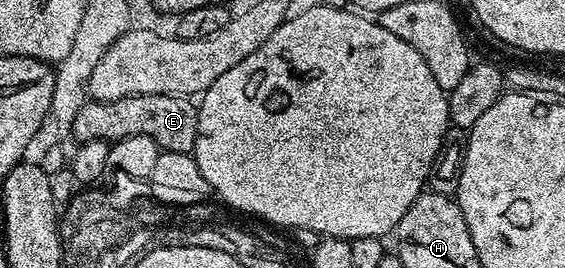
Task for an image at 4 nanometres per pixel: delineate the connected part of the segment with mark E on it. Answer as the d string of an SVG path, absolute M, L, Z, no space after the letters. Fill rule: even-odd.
M140 94L112 102L90 100L80 114L76 114L76 122L69 131L74 133L74 139L78 142L113 142L144 134L156 141L161 151L193 153L198 137L198 104L189 96L168 94Z

